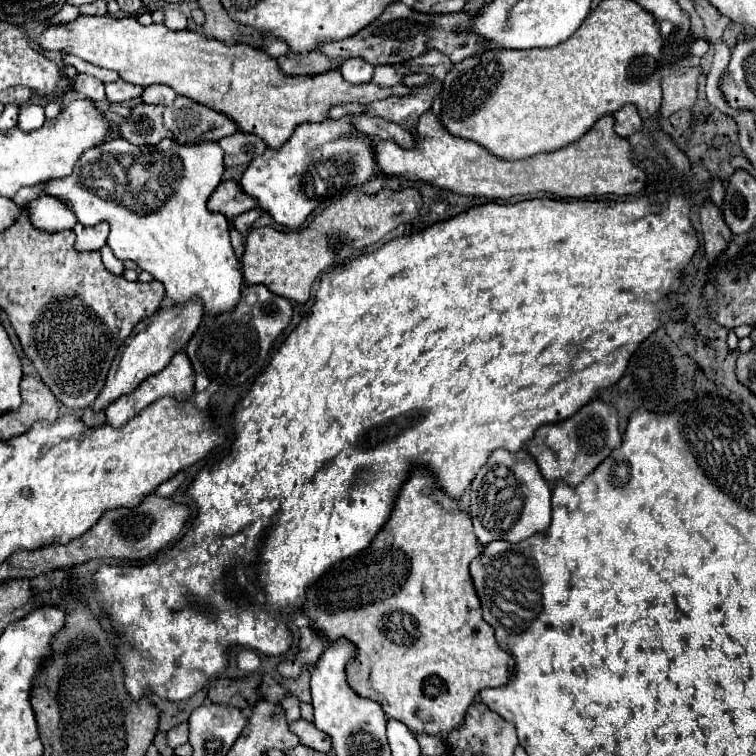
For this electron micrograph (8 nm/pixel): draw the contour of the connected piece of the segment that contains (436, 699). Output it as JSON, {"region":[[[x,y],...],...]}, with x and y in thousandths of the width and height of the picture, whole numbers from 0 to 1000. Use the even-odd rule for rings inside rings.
{"region":[[[548,624],[542,630],[542,635],[534,640],[532,651],[526,653],[526,667],[521,669],[521,677],[516,683],[516,688],[511,690],[511,696],[505,698],[505,704],[500,704],[500,709],[495,712],[495,717],[489,720],[489,725],[484,725],[484,730],[476,730],[474,735],[466,735],[463,741],[452,741],[447,743],[437,757],[431,757],[431,762],[426,762],[429,767],[421,770],[421,775],[413,775],[405,783],[405,796],[399,810],[405,810],[410,815],[410,823],[415,823],[415,831],[421,831],[423,836],[429,836],[429,841],[434,847],[444,847],[444,844],[460,844],[474,854],[474,873],[463,876],[458,889],[460,889],[460,905],[463,910],[487,926],[495,926],[505,934],[505,939],[516,947],[529,952],[532,958],[537,958],[548,971],[569,971],[569,974],[587,974],[601,968],[601,963],[608,963],[614,958],[614,944],[622,937],[622,931],[632,923],[638,910],[659,910],[667,907],[677,892],[680,884],[680,873],[672,862],[667,862],[656,844],[653,844],[653,833],[638,820],[638,810],[635,810],[635,799],[632,799],[632,788],[627,788],[627,775],[622,772],[622,757],[619,757],[619,746],[632,735],[635,730],[635,717],[630,714],[627,704],[624,704],[624,690],[619,680],[611,680],[606,672],[603,661],[595,661],[590,653],[582,651],[582,646],[574,640],[574,635],[569,632],[566,624]]]}

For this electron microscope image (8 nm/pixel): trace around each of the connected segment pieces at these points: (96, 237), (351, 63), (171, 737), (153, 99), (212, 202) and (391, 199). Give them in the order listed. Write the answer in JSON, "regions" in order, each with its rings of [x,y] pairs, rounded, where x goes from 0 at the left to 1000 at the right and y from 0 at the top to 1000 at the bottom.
{"regions":[[[[132,294],[127,299],[101,296],[98,307],[101,307],[101,328],[106,333],[132,331],[140,323],[140,315],[143,315],[143,294]]],[[[463,77],[450,87],[450,98],[458,108],[463,111],[481,111],[489,108],[495,95],[492,85],[484,85],[484,79],[474,79],[474,77]]],[[[241,955],[235,960],[230,960],[225,968],[222,968],[222,987],[225,989],[233,989],[233,987],[241,987],[249,981],[249,955]]],[[[198,114],[198,116],[190,116],[188,122],[188,132],[193,138],[212,138],[212,140],[225,140],[230,132],[233,132],[233,122],[225,116],[225,114]]],[[[296,238],[275,262],[275,275],[283,280],[294,280],[304,291],[315,283],[336,278],[339,272],[339,262],[328,259],[312,238]]],[[[474,247],[442,265],[431,278],[418,283],[410,299],[399,304],[368,307],[362,302],[336,302],[325,312],[323,339],[317,344],[323,373],[349,376],[357,386],[402,402],[410,394],[410,384],[421,362],[439,352],[452,328],[484,328],[497,323],[529,296],[540,296],[550,288],[553,278],[556,257],[548,249],[508,249],[495,259],[484,259]]]]}

